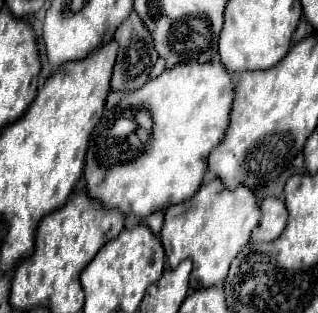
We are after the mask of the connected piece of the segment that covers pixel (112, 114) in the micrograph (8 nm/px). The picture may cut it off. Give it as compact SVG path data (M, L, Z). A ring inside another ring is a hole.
M183 63L173 69L165 69L157 79L147 81L141 89L123 95L119 105L101 117L91 135L85 161L89 195L95 201L101 201L105 209L119 209L123 215L135 215L137 219L149 217L155 209L167 209L189 201L189 197L197 193L207 171L209 153L225 137L233 103L233 87L233 75L225 71L221 63ZM141 111L149 111L151 115L151 133L147 133L147 123L137 119L137 113Z

